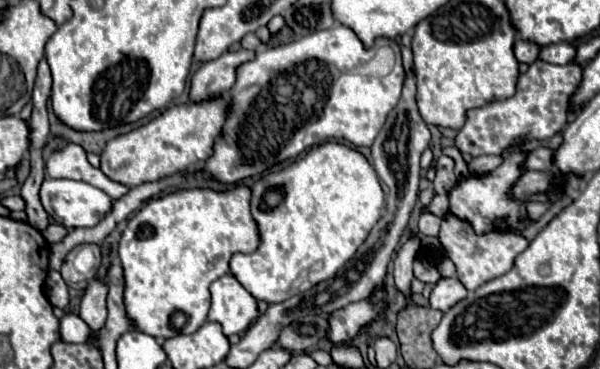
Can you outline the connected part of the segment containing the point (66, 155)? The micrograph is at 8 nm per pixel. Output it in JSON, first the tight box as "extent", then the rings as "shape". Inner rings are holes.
{"extent":[45,143,129,199],"shape":[[[67,143],[63,149],[53,151],[45,161],[45,175],[87,181],[93,187],[105,191],[111,199],[119,199],[129,191],[127,185],[121,185],[103,175],[101,169],[91,167],[91,163],[87,161],[87,151],[77,143]]]}

